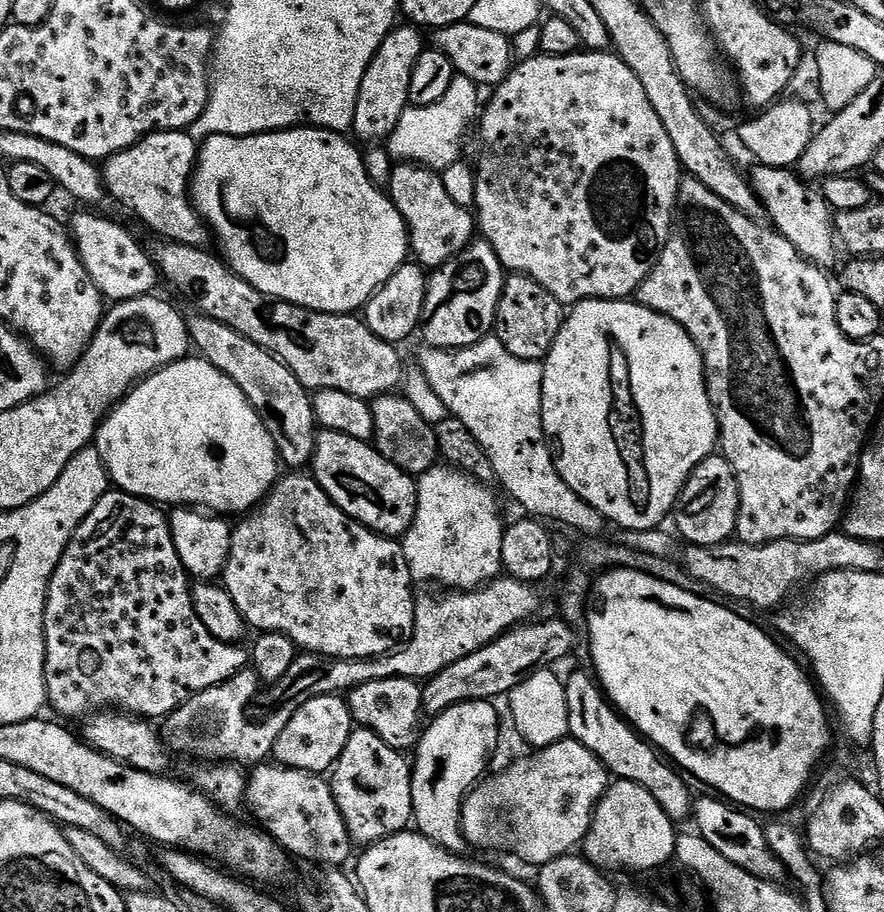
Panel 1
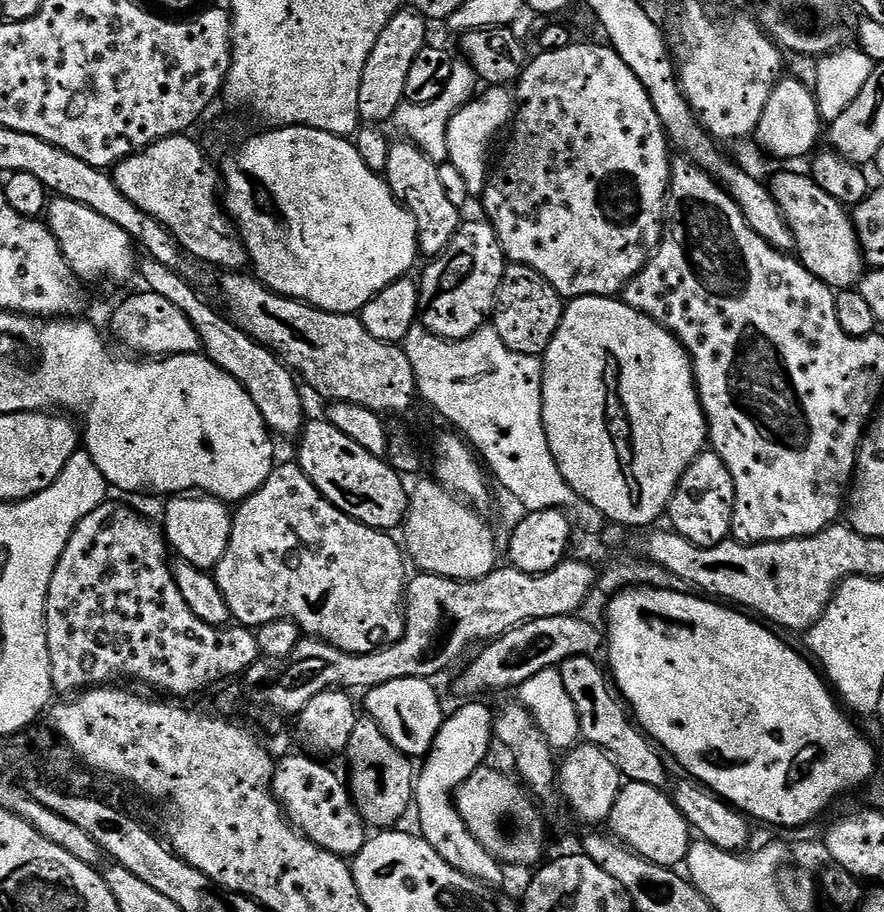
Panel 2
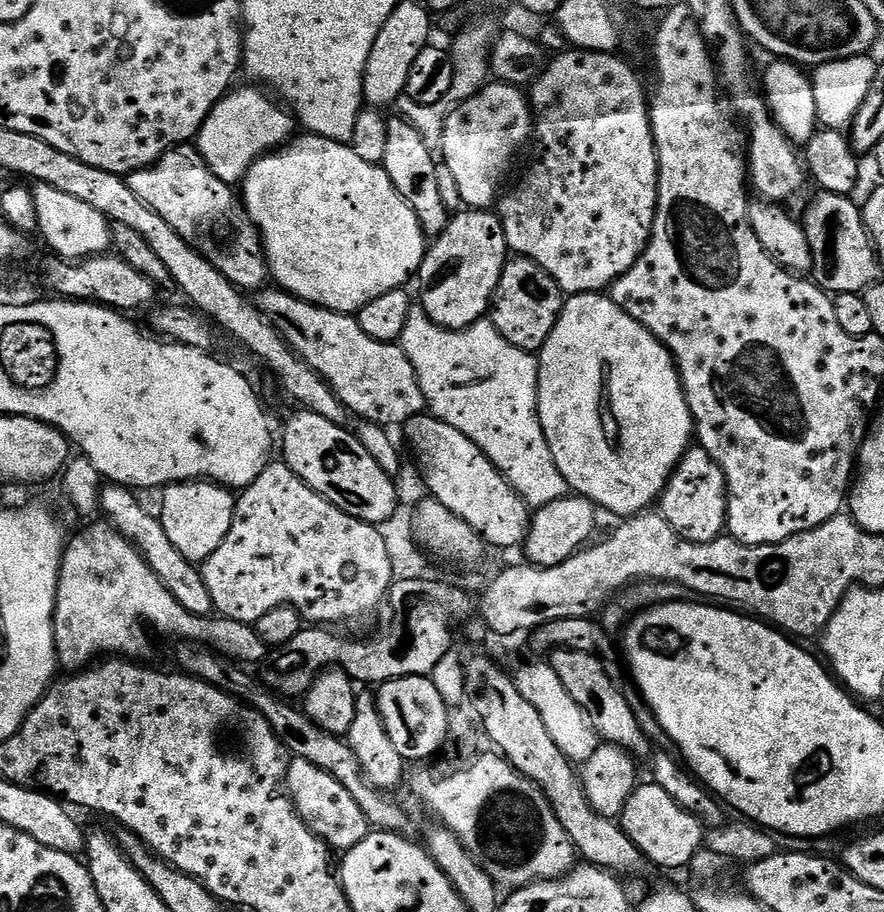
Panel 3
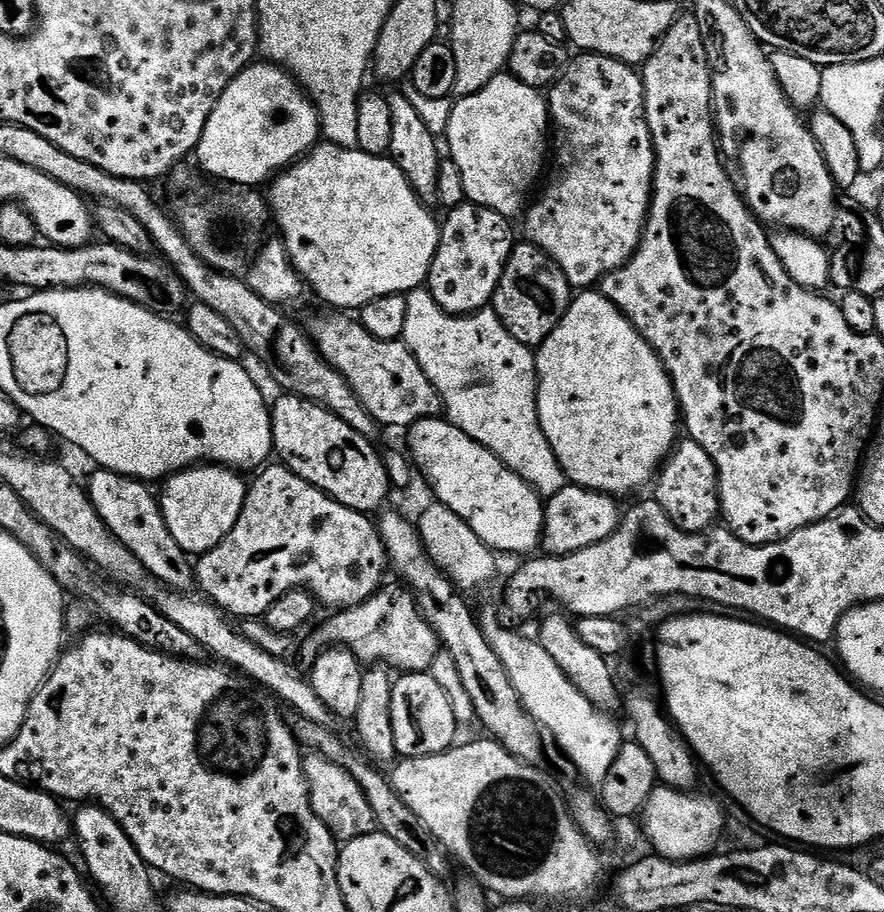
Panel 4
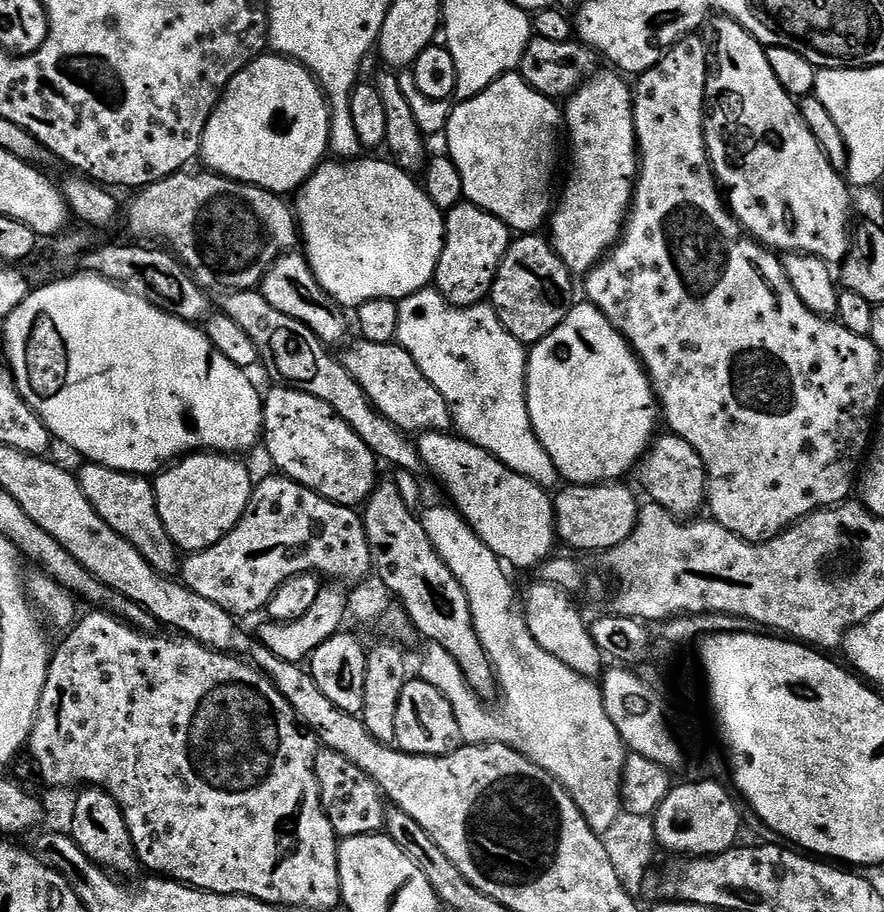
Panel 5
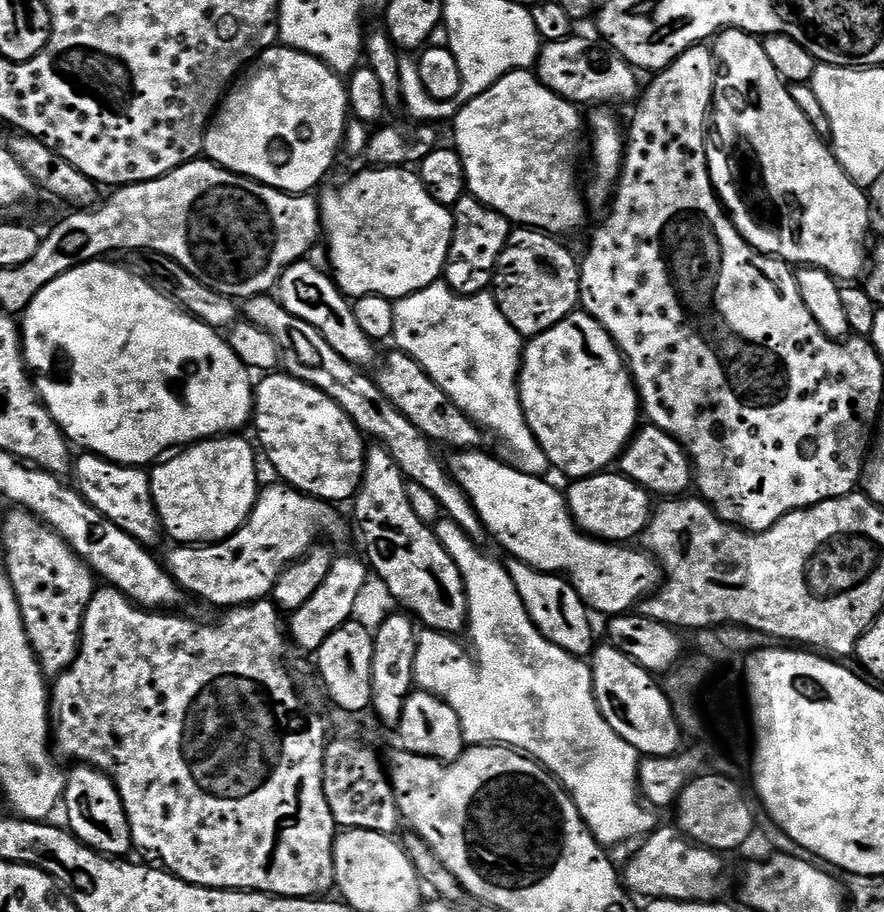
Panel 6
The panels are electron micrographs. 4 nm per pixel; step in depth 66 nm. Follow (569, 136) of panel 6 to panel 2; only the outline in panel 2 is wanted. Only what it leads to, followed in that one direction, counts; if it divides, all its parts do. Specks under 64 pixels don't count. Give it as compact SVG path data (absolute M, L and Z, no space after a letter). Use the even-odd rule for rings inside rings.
M488 86L483 89L479 95L468 101L459 108L452 116L452 121L448 124L448 159L447 163L454 166L454 170L458 170L458 174L462 174L462 178L468 187L469 197L476 198L484 191L484 184L488 181L490 171L490 159L488 160L488 151L492 148L492 143L496 140L496 135L503 133L505 129L511 125L514 115L514 96L507 87L504 86Z

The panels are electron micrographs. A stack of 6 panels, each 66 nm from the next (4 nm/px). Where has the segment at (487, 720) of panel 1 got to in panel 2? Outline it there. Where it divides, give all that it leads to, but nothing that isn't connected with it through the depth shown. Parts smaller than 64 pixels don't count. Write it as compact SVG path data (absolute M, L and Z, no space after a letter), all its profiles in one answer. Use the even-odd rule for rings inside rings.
M464 702L456 713L449 715L438 730L438 738L432 751L423 757L424 769L419 769L414 780L414 816L420 819L419 835L454 870L472 876L476 880L496 882L506 871L466 826L462 814L456 808L454 794L481 768L488 756L488 747L494 744L494 712L484 702Z

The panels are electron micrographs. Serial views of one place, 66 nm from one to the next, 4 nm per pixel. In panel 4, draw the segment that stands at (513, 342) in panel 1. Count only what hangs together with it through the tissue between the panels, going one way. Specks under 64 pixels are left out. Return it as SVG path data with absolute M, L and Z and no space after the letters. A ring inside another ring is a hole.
M517 243L504 267L502 278L492 295L491 311L498 314L502 326L526 347L539 349L541 342L562 322L568 305L574 299L574 289L566 274L536 244Z

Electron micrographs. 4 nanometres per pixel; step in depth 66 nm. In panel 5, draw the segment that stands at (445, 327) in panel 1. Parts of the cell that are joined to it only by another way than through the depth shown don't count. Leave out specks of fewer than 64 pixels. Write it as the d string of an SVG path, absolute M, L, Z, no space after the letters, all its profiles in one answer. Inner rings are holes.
M467 202L447 209L444 222L444 249L436 267L434 287L458 308L481 303L491 293L496 271L508 252L514 233L500 219Z

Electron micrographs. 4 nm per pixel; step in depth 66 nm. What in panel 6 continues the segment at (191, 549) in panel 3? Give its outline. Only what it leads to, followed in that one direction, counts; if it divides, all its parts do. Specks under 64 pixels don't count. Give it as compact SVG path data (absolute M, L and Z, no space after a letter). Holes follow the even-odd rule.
M223 435L217 440L201 439L199 442L189 443L183 450L169 455L167 459L157 463L151 469L152 497L156 503L156 513L160 515L163 531L167 535L169 532L176 539L173 541L177 545L203 546L233 536L247 522L252 507L256 505L258 495L258 483L256 484L257 449L251 439L249 439L250 441L243 440L243 435Z

